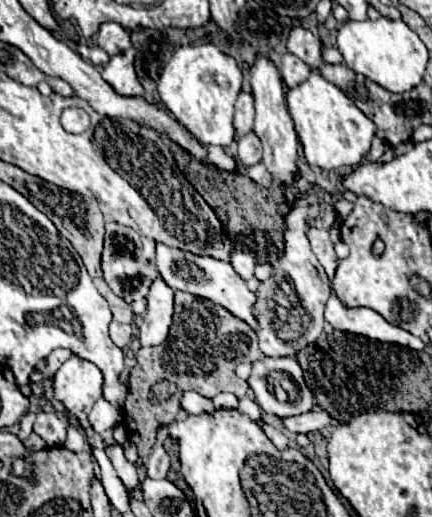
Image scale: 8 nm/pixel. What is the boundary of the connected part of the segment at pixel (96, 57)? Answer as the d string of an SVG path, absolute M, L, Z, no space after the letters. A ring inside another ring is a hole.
M77 43L76 50L83 59L91 60L95 65L105 65L110 60L110 56L99 47L88 47Z

